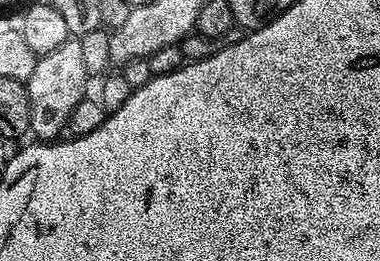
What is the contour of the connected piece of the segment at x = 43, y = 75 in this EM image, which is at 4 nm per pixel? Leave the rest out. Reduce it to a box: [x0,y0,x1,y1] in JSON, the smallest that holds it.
[25,40,88,139]

